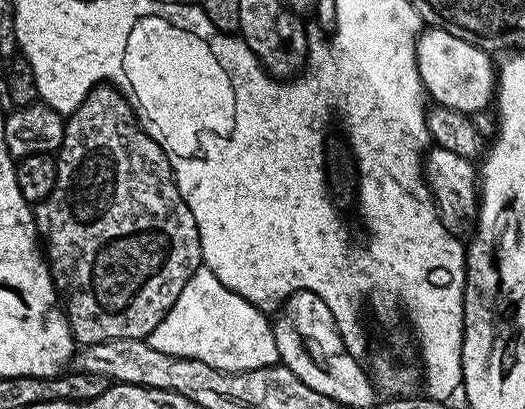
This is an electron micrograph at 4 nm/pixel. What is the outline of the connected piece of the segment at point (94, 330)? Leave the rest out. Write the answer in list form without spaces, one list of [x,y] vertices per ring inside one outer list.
[[[105,82],[94,86],[85,95],[81,105],[64,121],[65,133],[62,144],[55,153],[57,161],[55,190],[51,190],[48,198],[40,200],[33,208],[33,221],[37,223],[37,235],[43,245],[43,255],[49,265],[49,273],[53,275],[53,286],[57,289],[65,315],[69,317],[69,329],[73,332],[74,341],[81,346],[98,344],[111,338],[146,339],[155,330],[155,326],[159,326],[161,319],[169,313],[171,306],[175,306],[175,298],[183,294],[183,286],[187,286],[191,274],[195,274],[195,270],[203,264],[199,226],[195,226],[195,214],[191,214],[187,202],[183,202],[179,194],[167,154],[139,123],[134,105],[124,95],[121,97],[115,89],[109,87],[113,86]]]

